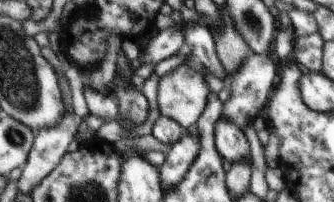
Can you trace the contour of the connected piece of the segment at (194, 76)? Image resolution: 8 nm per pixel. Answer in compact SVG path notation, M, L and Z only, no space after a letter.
M181 63L160 78L158 109L186 130L199 120L209 95L205 77L187 63Z

